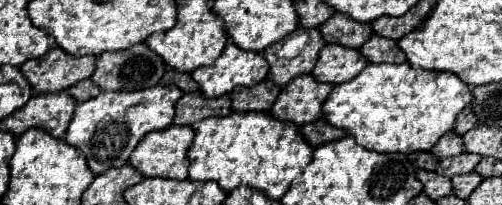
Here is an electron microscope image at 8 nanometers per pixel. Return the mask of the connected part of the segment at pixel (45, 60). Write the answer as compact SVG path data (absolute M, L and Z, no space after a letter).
M58 46L40 58L32 58L20 66L36 94L60 92L72 84L90 78L96 70L96 58L72 58Z

